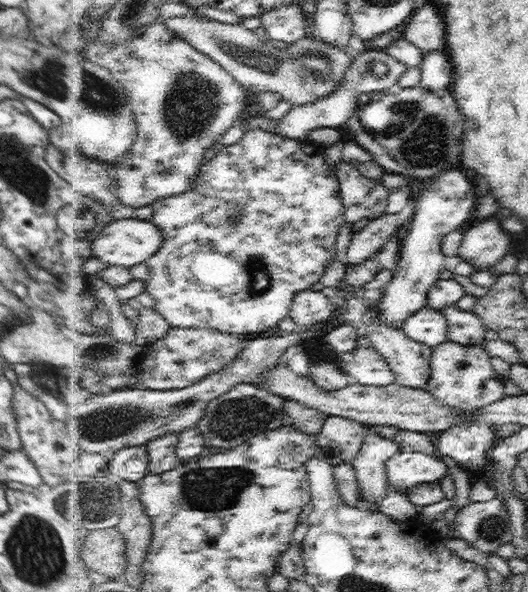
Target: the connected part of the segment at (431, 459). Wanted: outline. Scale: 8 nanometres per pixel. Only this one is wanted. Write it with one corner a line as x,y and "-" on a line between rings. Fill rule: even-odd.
424,452
401,453
389,463
390,484
405,493
411,494
420,484
441,484
448,475
450,467
436,455

